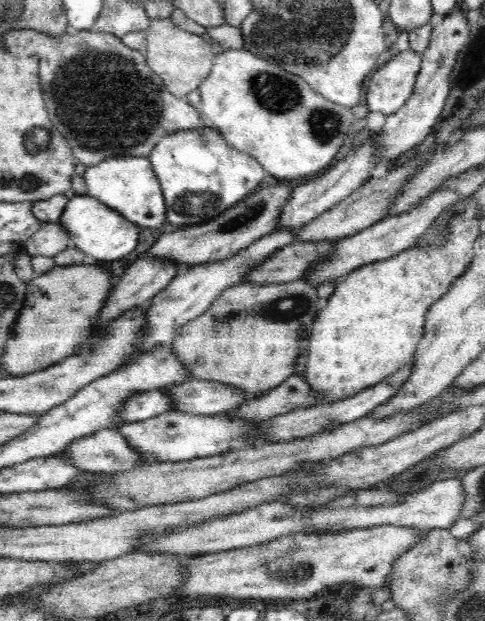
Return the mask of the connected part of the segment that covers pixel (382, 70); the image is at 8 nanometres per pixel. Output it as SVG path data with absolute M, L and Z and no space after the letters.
M407 50L386 60L366 81L366 105L369 111L395 114L412 95L423 52Z

